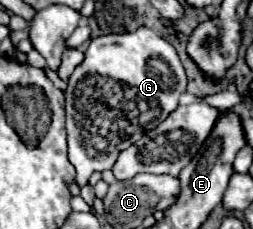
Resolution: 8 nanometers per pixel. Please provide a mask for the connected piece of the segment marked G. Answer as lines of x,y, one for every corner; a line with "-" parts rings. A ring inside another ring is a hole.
138,28
138,30
134,30
134,32
110,34
110,36
100,36
100,38
104,38
106,44
104,44
104,46
92,46
92,44
88,46
88,50
84,52
84,62
82,62
82,64
74,70
74,74
70,76
70,80
68,80
68,90
66,90
68,158
70,158
70,162
72,162
74,168
76,168
76,182
78,182
78,186
84,186
84,184
88,182
88,178
90,178
92,172
96,172
96,170
102,172
102,170
112,168
114,162
116,162
116,158
118,158
118,154
120,154
122,150
130,148
130,146
132,146
134,142
138,142
146,132
150,132
150,130
154,130
158,124
162,124
162,120
166,120
166,118
178,108
178,98
180,98
180,94
186,90
186,72
184,72
184,66
182,66
178,54
176,54
174,46
168,44
162,36
158,36
154,30
150,30
150,28

